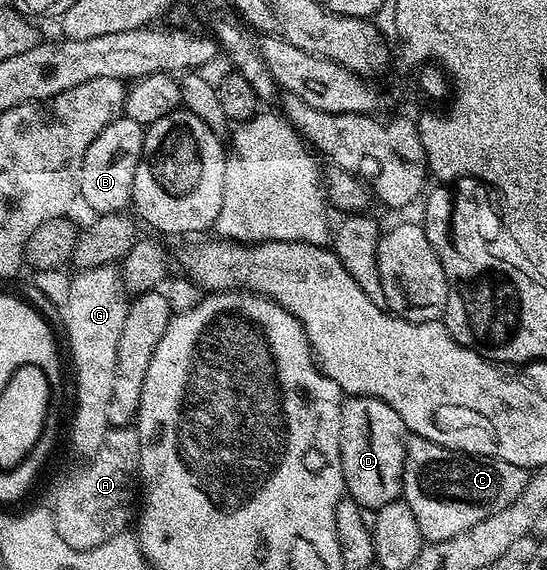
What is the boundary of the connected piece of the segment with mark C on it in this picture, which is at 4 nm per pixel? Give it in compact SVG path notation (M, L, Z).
M409 435L404 441L404 490L402 498L414 510L414 519L418 522L418 530L422 530L425 541L454 538L454 534L462 534L462 530L470 530L482 522L482 518L490 518L490 514L498 514L498 510L506 510L518 494L528 485L529 469L519 468L510 462L502 462L493 456L469 456L466 452L455 452L452 448L444 448L438 442L430 442L421 436Z

